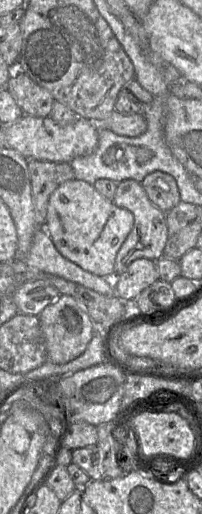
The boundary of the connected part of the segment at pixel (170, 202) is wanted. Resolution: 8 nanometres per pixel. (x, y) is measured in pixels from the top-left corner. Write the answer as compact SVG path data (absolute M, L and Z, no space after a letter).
M154 171L140 183L150 201L164 213L181 201L177 182L170 174Z

